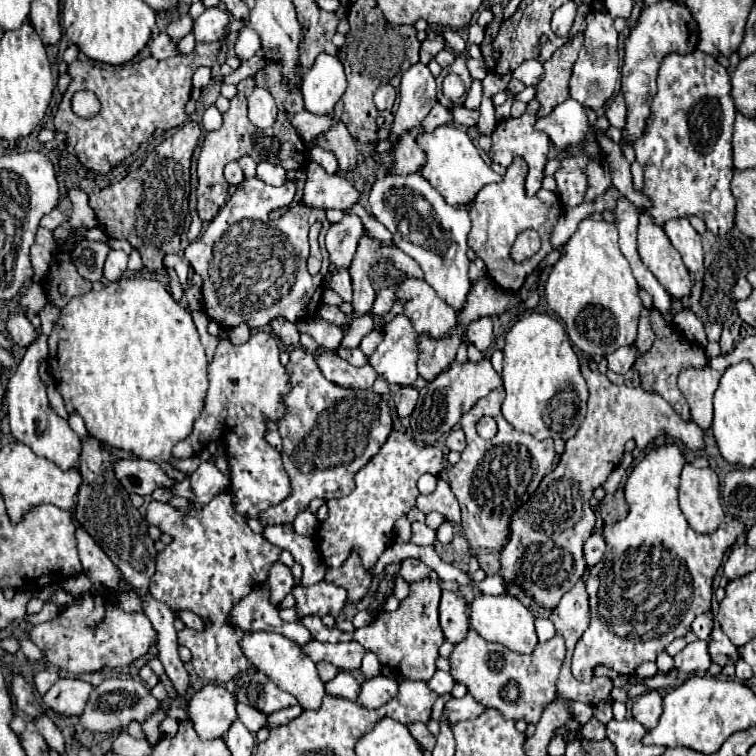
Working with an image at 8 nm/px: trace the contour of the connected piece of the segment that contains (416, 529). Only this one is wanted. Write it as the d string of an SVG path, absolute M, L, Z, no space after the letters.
M413 523L411 543L415 543L415 545L433 545L435 543L435 531L429 529L425 523Z

